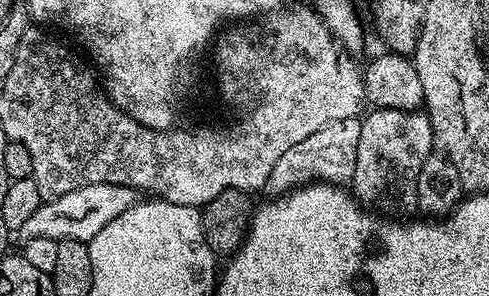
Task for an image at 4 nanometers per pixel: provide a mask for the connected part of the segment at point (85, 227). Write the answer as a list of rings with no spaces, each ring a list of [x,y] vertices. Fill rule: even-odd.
[[[102,183],[101,185],[85,185],[81,189],[77,189],[73,193],[65,193],[56,199],[48,199],[40,203],[37,213],[33,213],[33,217],[29,217],[29,221],[25,221],[25,225],[21,225],[17,235],[20,240],[26,241],[33,237],[49,237],[50,239],[76,239],[85,244],[90,244],[93,237],[97,237],[97,233],[101,233],[101,229],[105,229],[105,225],[109,225],[109,221],[113,221],[113,217],[121,217],[121,213],[125,213],[129,208],[134,207],[137,202],[136,188],[126,187],[125,185],[113,185],[112,183]]]

